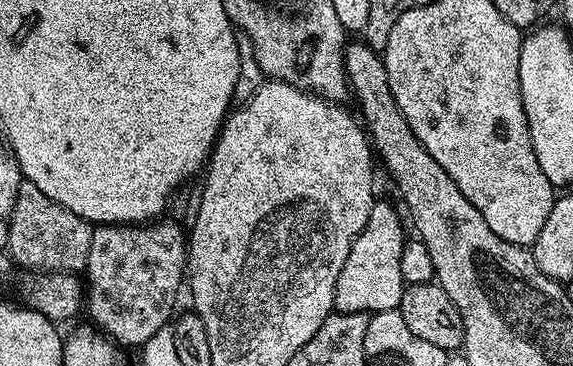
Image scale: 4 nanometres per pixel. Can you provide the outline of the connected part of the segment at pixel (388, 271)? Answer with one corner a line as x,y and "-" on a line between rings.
383,200
375,201
369,212
369,220
365,220
365,228
361,228
353,240
349,256
345,256
345,264
337,276
335,310
338,313
361,312
373,315
399,309
405,289
401,274
404,241
403,222
399,219
398,212

